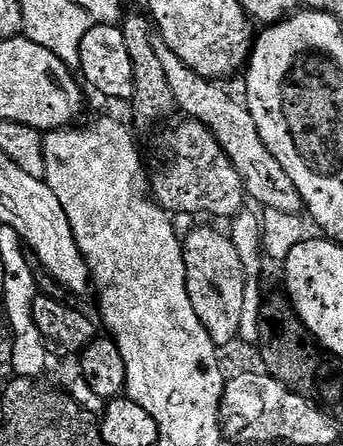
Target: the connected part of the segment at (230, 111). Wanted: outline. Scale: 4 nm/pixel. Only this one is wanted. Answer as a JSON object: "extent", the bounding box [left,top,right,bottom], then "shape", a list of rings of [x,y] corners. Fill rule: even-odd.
{"extent":[155,40,304,215],"shape":[[[155,40],[157,58],[161,58],[161,66],[165,66],[165,78],[169,78],[169,90],[173,90],[175,107],[184,117],[196,120],[205,125],[217,138],[221,150],[233,162],[233,170],[241,174],[244,193],[251,196],[259,203],[260,209],[285,210],[285,214],[300,215],[304,211],[303,199],[289,179],[289,174],[281,170],[281,162],[269,154],[269,146],[261,142],[261,134],[257,134],[257,122],[253,122],[253,114],[247,109],[242,99],[234,100],[229,93],[223,89],[222,83],[207,80],[201,74],[189,70],[173,50],[169,50],[166,42]]]}

